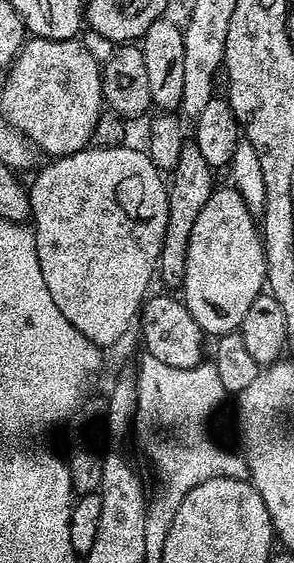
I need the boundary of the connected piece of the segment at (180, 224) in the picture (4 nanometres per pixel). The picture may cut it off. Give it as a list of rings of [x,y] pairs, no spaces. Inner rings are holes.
[[[193,140],[186,141],[180,148],[180,160],[172,174],[171,178],[175,178],[169,179],[168,182],[168,208],[170,209],[168,228],[164,232],[164,244],[160,248],[156,274],[160,282],[162,278],[164,285],[178,288],[181,287],[184,280],[192,224],[196,224],[196,216],[200,216],[200,208],[204,208],[204,204],[208,204],[208,196],[212,196],[212,192],[216,189],[216,181],[214,182],[215,171],[208,164],[208,160],[204,160],[204,156],[200,156],[200,148]]]

